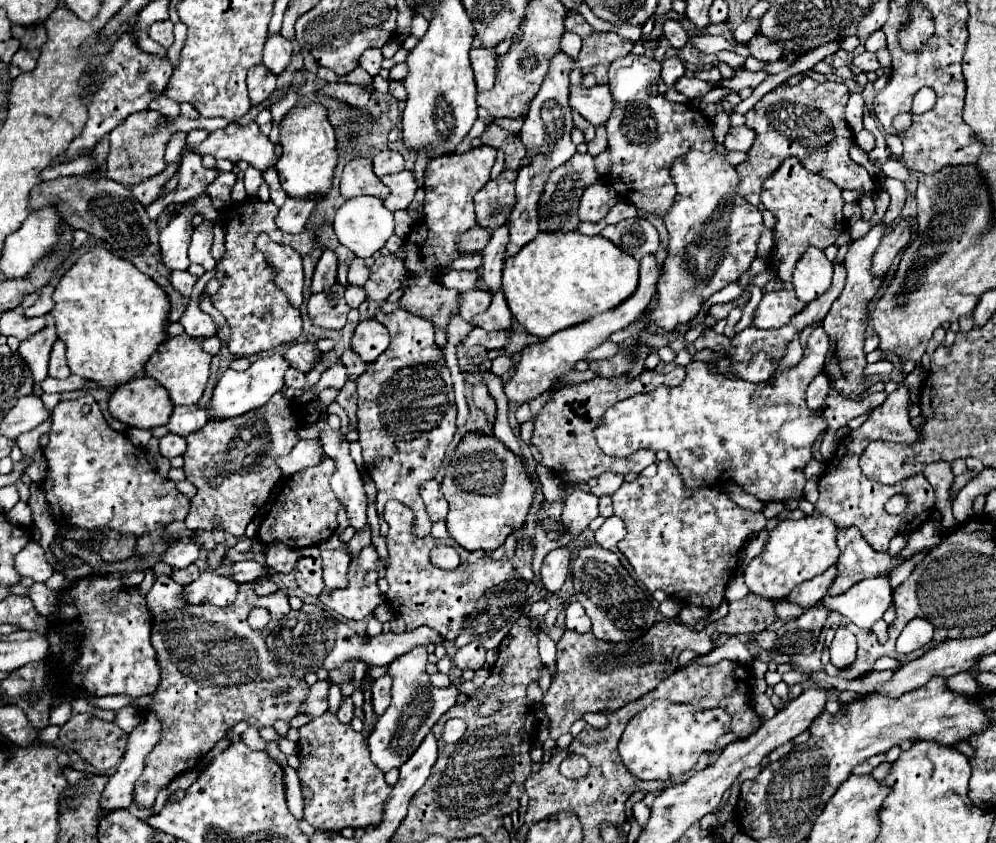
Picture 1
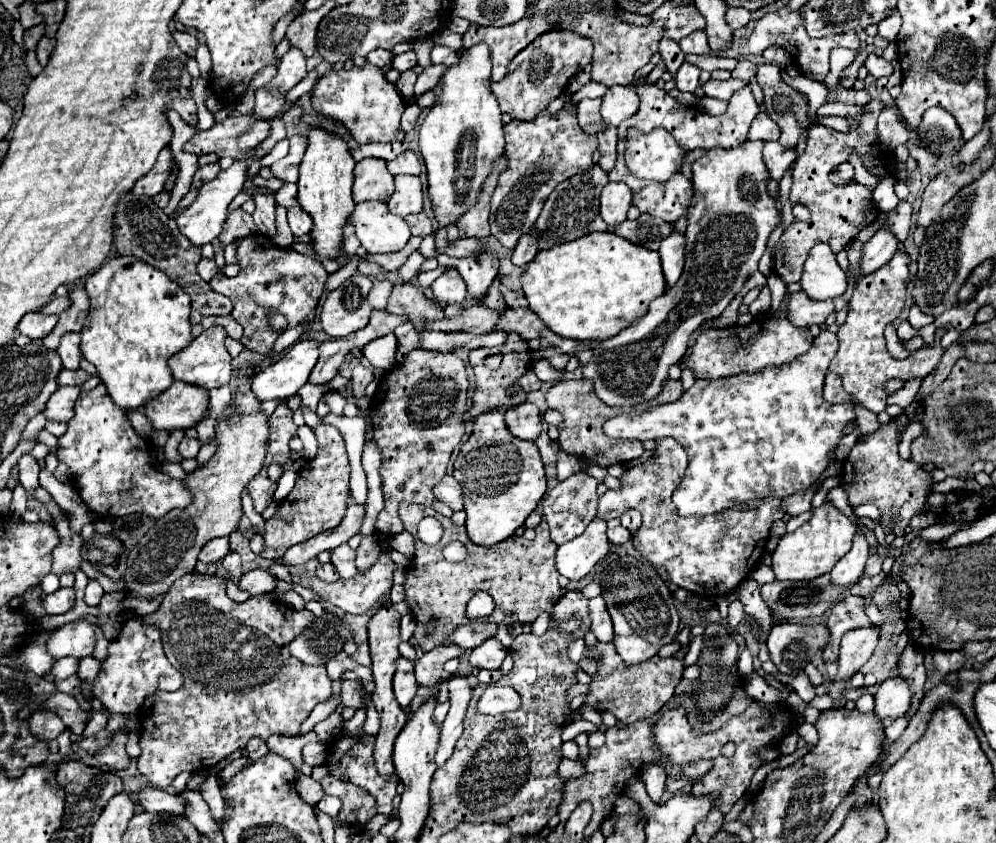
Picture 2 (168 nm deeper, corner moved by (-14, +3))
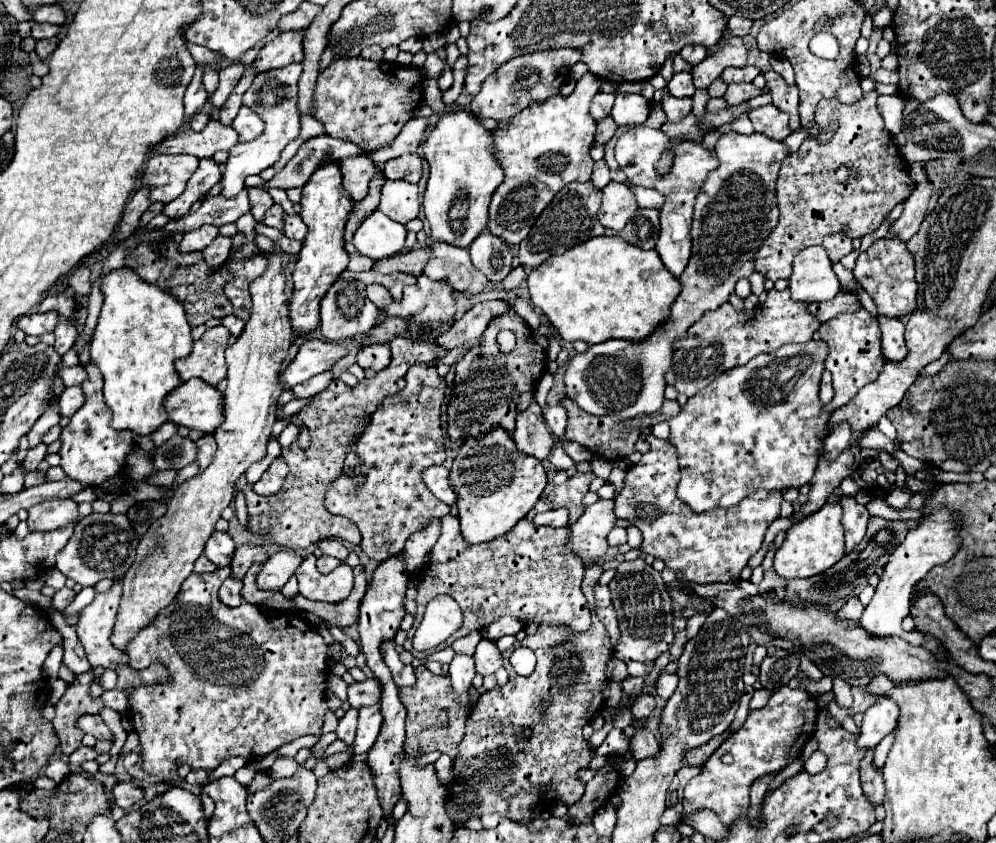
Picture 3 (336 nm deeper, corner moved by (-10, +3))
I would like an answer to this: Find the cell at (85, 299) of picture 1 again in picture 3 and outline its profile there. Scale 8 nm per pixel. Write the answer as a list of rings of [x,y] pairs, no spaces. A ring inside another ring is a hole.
[[[122,267],[102,277],[102,293],[104,305],[94,331],[94,339],[90,345],[90,361],[104,375],[104,401],[112,411],[110,425],[116,431],[132,431],[134,435],[150,435],[160,429],[168,421],[168,413],[164,409],[164,399],[170,391],[174,391],[182,381],[174,367],[174,361],[190,355],[192,351],[192,335],[190,325],[186,321],[182,305],[174,301],[174,297],[166,297],[162,289],[142,281],[134,269]]]

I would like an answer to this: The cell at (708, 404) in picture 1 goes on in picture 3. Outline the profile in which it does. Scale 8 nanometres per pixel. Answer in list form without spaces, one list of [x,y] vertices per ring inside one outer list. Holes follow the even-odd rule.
[[[808,341],[802,345],[788,343],[774,353],[756,355],[746,365],[722,373],[706,389],[688,399],[678,417],[668,419],[670,443],[678,449],[682,469],[678,497],[686,501],[690,509],[702,513],[730,507],[756,489],[802,487],[810,483],[820,457],[820,437],[828,429],[830,419],[830,415],[822,411],[822,401],[818,397],[826,355],[828,345],[824,341]]]

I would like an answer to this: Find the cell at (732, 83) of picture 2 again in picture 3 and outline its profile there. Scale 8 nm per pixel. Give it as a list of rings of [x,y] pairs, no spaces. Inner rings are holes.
[[[746,83],[746,85],[728,85],[728,91],[726,91],[724,99],[730,105],[742,105],[742,103],[746,103],[752,97],[758,97],[758,95],[762,95],[762,89],[756,89],[752,83]]]

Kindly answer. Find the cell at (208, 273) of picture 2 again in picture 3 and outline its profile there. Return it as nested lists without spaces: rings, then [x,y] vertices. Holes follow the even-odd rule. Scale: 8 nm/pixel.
[[[218,235],[202,253],[208,265],[222,265],[230,257],[230,249],[232,249],[232,237]]]

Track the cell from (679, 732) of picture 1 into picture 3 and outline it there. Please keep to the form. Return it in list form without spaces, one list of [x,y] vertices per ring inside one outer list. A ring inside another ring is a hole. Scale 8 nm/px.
[[[790,687],[778,689],[770,697],[768,705],[764,709],[752,711],[744,727],[736,731],[732,737],[728,737],[710,755],[710,759],[704,763],[700,773],[688,781],[682,795],[684,813],[710,809],[726,825],[732,825],[740,817],[746,817],[750,807],[750,785],[764,775],[772,775],[786,769],[790,763],[794,763],[800,757],[804,745],[814,733],[816,717],[818,717],[818,705],[808,691],[790,689]],[[724,753],[730,753],[734,757],[730,765],[722,763]],[[690,805],[694,807],[692,811]]]

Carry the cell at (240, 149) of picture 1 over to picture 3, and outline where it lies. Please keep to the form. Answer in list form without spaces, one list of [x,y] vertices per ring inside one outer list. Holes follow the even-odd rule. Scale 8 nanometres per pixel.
[[[210,121],[202,131],[184,129],[174,135],[160,139],[154,145],[156,153],[172,153],[172,155],[194,155],[198,159],[212,157],[216,151],[232,149],[238,143],[238,133],[232,127],[222,125],[220,121]]]

